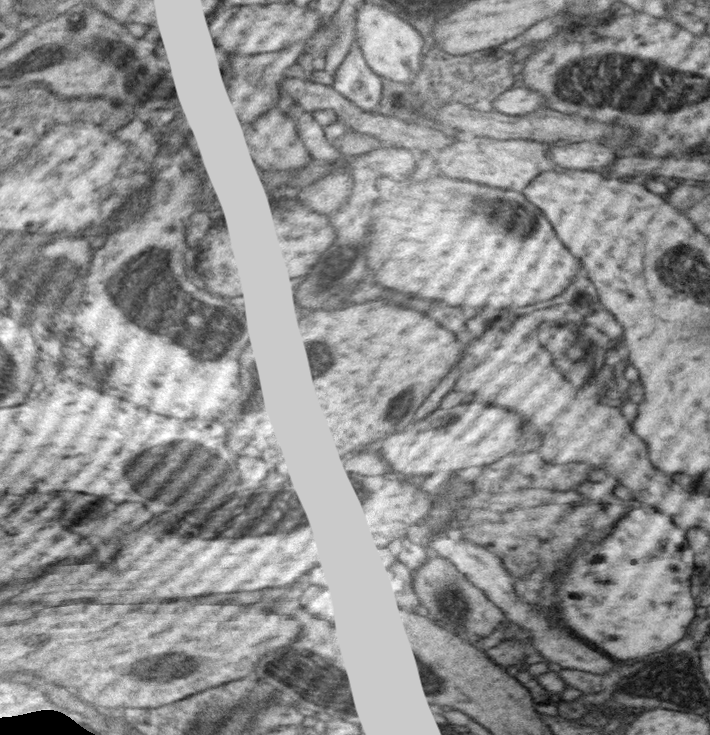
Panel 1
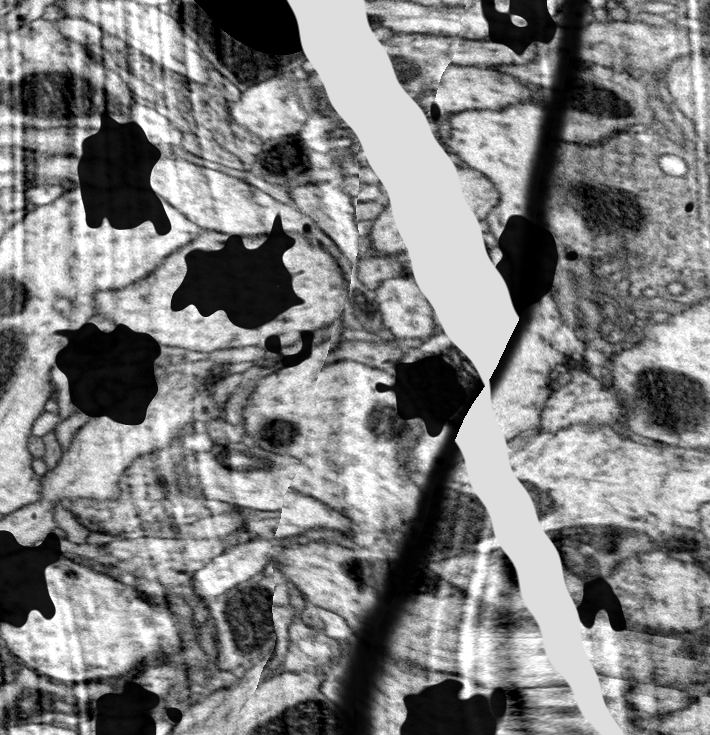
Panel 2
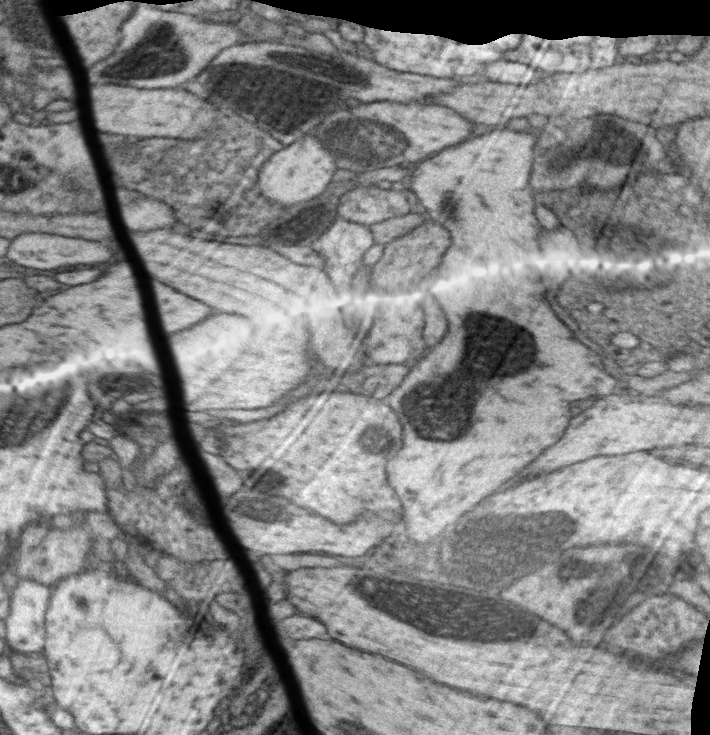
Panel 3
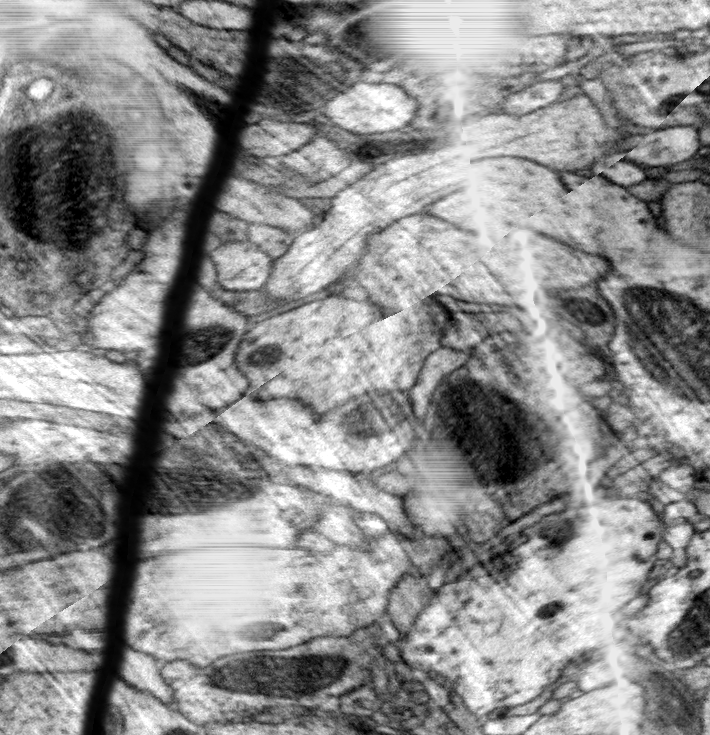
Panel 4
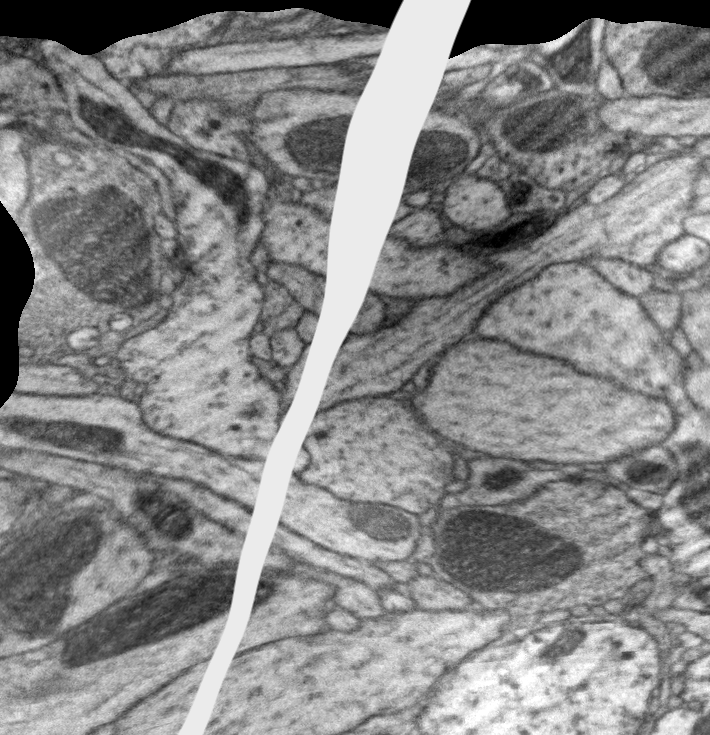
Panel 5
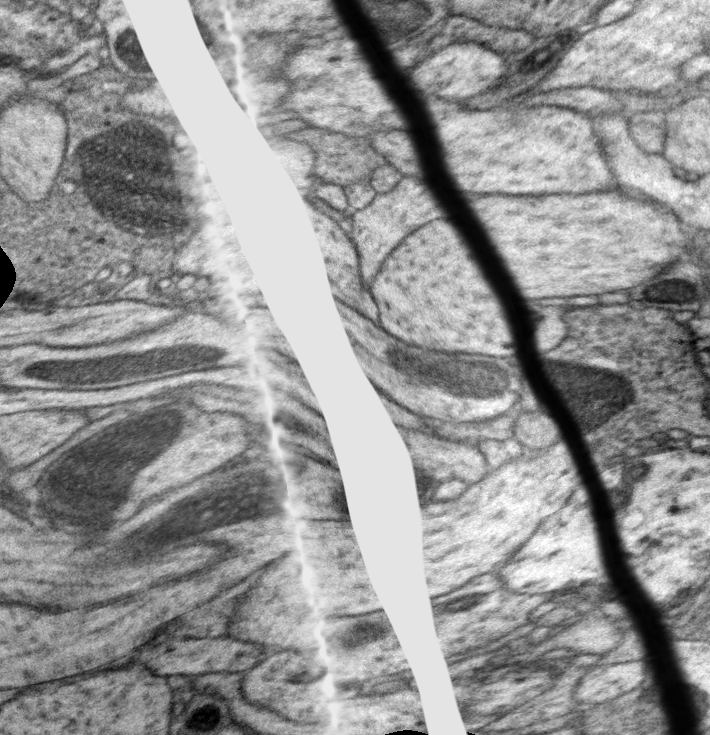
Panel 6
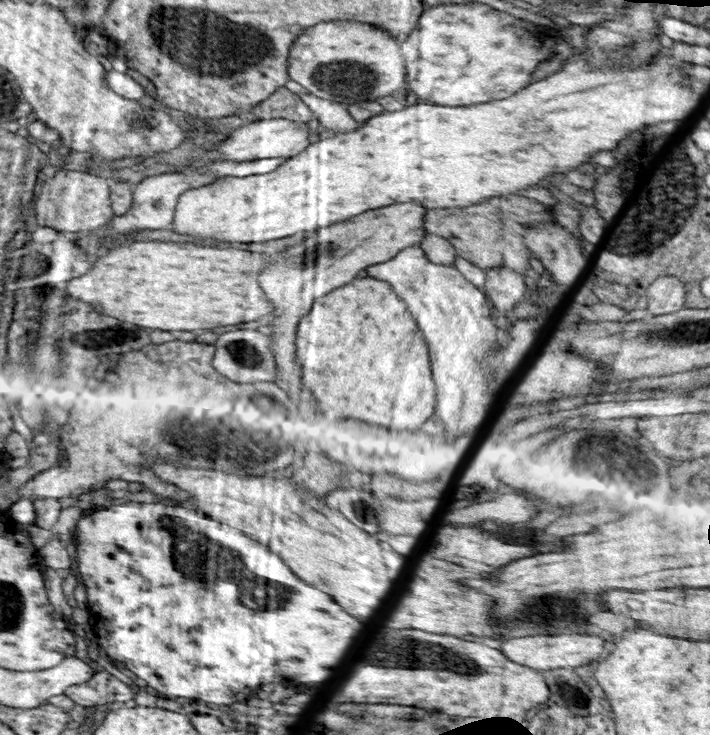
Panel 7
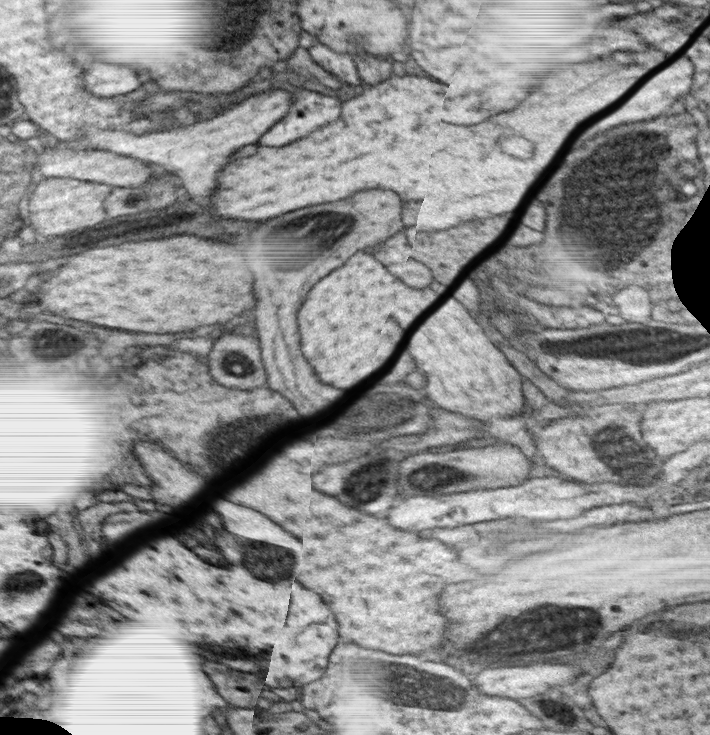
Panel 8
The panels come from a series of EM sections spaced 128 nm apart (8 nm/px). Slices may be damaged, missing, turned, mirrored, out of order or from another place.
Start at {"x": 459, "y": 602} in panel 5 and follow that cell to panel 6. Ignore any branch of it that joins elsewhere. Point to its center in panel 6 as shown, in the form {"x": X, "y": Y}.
{"x": 534, "y": 430}

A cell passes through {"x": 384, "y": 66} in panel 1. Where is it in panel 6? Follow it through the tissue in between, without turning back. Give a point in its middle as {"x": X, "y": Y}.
{"x": 465, "y": 70}

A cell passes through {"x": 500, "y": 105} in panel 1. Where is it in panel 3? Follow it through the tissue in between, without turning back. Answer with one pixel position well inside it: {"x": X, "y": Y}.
{"x": 129, "y": 210}

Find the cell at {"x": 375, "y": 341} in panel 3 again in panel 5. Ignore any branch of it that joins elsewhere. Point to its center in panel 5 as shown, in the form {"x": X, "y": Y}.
{"x": 286, "y": 348}

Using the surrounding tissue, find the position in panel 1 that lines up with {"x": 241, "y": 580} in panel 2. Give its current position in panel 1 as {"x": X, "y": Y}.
{"x": 442, "y": 555}

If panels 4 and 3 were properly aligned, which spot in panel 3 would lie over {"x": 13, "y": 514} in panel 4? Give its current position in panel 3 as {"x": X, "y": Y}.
{"x": 664, "y": 599}

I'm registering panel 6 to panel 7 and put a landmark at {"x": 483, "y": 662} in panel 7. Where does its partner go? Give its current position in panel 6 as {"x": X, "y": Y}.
{"x": 294, "y": 667}

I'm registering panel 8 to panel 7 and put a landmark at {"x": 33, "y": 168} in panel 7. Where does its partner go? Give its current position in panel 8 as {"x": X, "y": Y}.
{"x": 24, "y": 175}

